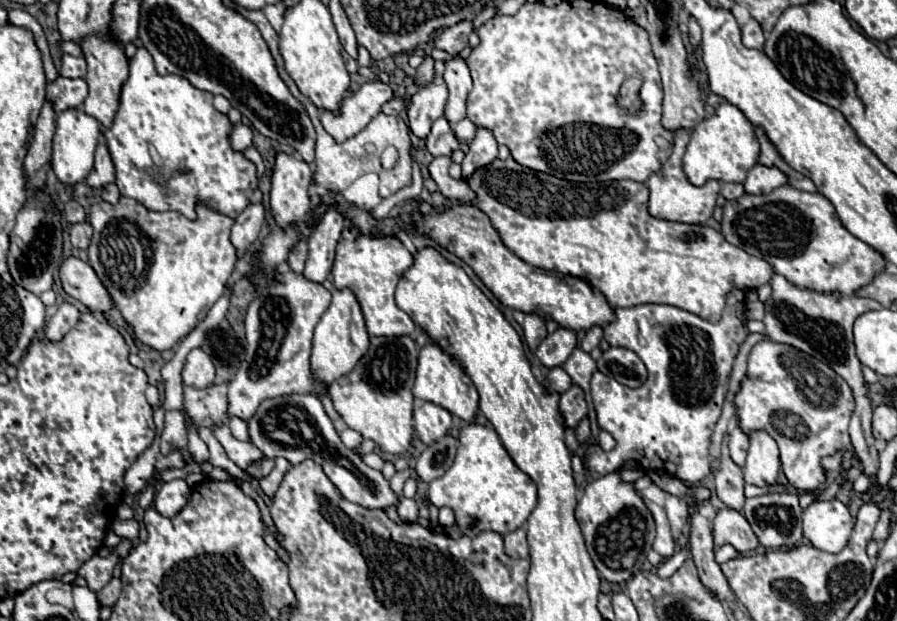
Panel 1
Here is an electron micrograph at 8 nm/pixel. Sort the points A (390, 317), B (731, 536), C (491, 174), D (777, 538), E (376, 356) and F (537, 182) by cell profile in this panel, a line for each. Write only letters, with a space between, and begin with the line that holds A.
A
B
C F
D
E

